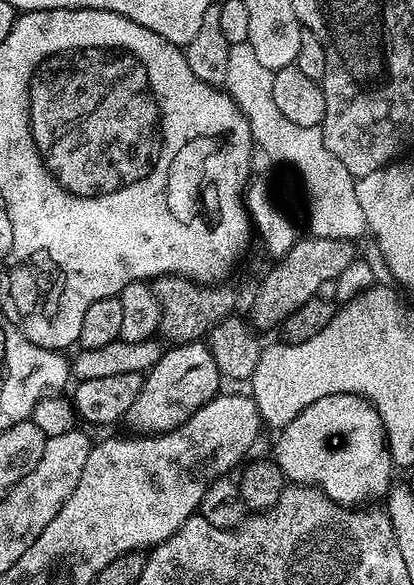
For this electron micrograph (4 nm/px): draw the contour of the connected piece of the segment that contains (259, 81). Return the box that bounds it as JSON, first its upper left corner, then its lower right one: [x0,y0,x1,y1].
[224,41,366,241]

